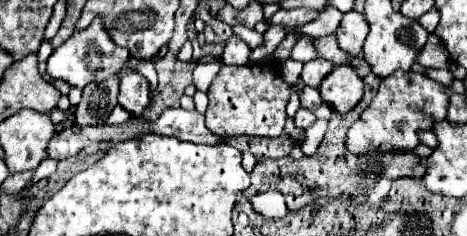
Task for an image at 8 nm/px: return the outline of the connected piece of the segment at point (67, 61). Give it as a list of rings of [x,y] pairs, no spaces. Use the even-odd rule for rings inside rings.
[[[95,17],[93,23],[87,29],[75,31],[65,43],[61,43],[51,57],[47,59],[47,73],[55,79],[67,81],[71,87],[83,89],[91,81],[103,81],[105,77],[119,73],[129,57],[127,49],[121,49],[115,45],[115,41],[109,37],[107,29],[103,27],[103,17]]]

